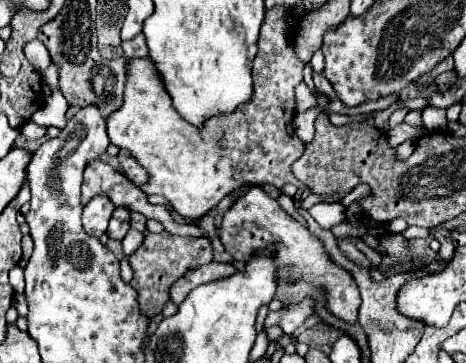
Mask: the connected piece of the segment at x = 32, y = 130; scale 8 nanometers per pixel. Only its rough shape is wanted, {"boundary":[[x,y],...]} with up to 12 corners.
{"boundary":[[27,122],[21,128],[25,138],[37,140],[47,134],[45,126],[37,126]]}

